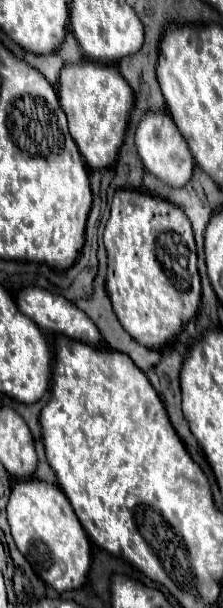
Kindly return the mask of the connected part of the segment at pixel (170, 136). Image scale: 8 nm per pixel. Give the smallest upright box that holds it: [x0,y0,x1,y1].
[136,111,194,187]

